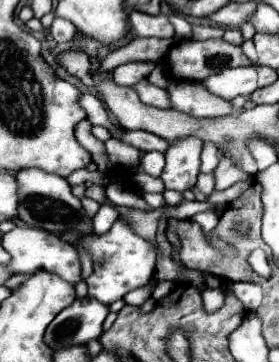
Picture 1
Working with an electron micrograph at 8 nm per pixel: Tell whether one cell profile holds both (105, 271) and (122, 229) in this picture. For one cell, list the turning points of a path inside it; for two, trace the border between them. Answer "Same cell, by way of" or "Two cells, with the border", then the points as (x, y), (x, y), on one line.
Same cell, by way of (120, 262)

